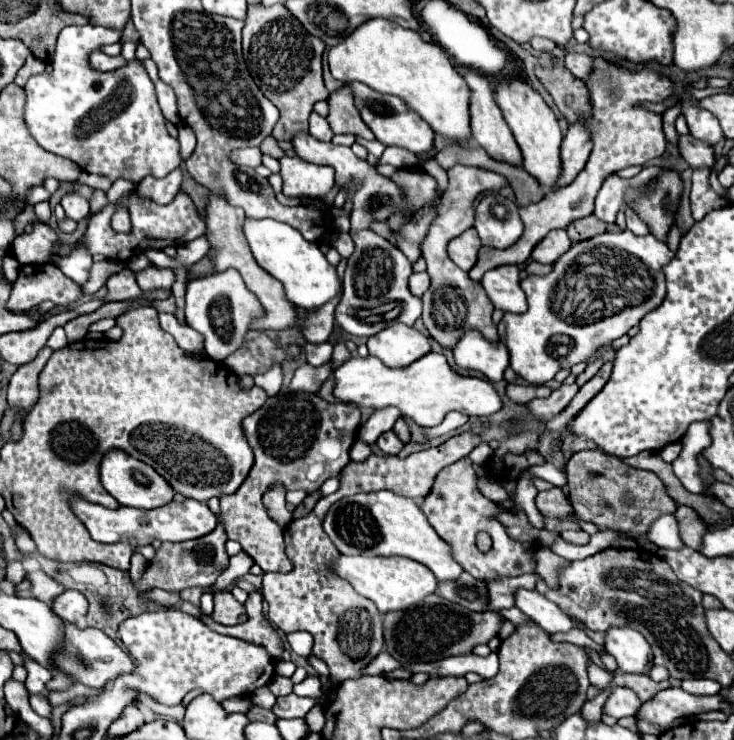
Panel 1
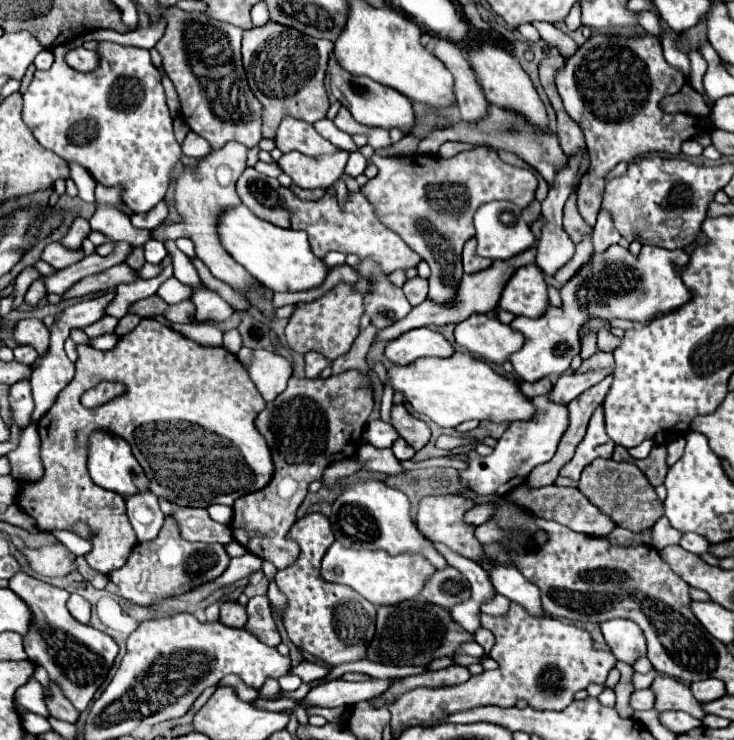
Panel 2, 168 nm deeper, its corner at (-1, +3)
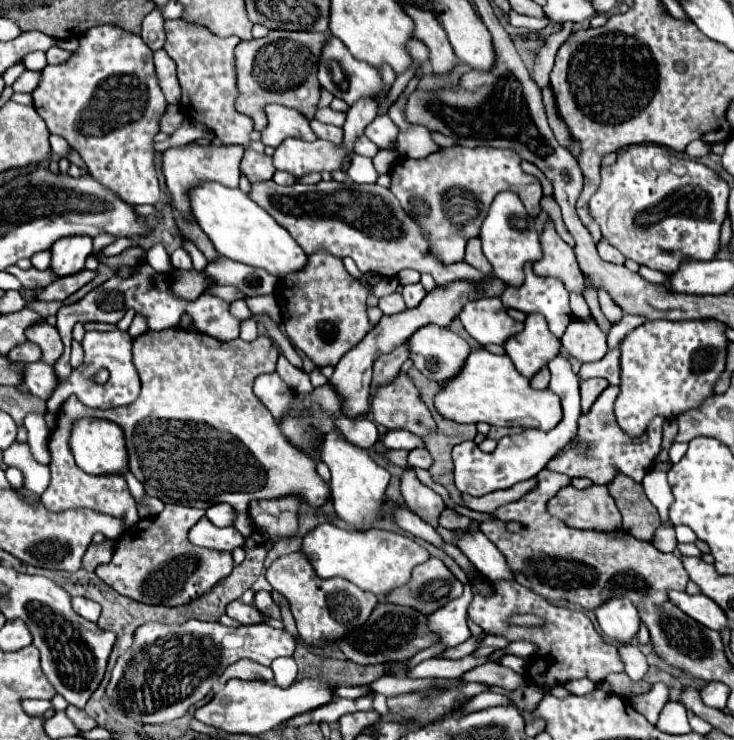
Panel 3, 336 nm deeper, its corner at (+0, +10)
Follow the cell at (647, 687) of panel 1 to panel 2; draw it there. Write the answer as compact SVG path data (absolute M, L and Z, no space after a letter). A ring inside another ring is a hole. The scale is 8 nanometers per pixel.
M657 677L653 681L651 689L657 695L657 703L655 703L657 711L685 711L685 713L693 715L695 719L703 719L707 715L703 711L701 703L697 703L697 699L693 699L689 685L677 681L677 679Z

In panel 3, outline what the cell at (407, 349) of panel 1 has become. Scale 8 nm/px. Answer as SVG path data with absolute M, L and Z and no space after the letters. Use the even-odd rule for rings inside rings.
M434 324L414 332L406 344L414 368L434 382L452 378L470 354L470 346L464 338Z

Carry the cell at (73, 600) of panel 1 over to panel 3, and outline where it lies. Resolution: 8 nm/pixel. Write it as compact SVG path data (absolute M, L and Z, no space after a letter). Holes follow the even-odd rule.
M76 596L72 598L72 608L82 616L82 618L88 618L90 622L96 622L98 616L100 616L100 604L88 600L88 598L82 598L82 596Z

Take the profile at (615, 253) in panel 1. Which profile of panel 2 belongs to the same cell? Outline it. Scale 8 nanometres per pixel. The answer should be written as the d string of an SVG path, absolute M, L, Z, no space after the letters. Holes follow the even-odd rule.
M619 245L609 247L605 253L595 253L583 271L579 271L577 277L573 277L561 289L563 307L549 307L539 319L515 317L511 327L525 335L525 345L509 357L515 373L523 381L533 383L543 377L561 375L567 371L571 359L581 351L579 329L591 317L601 317L605 321L619 317L637 323L649 323L653 317L665 315L685 305L691 295L677 269L683 269L687 263L689 255L685 251L669 251L645 245L639 257L633 257L629 249Z

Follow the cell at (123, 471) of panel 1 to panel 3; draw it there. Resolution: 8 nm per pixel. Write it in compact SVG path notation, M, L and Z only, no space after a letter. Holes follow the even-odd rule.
M82 418L74 422L70 448L76 458L76 464L88 474L126 474L128 468L128 452L124 444L124 432L116 422L98 420L98 418Z

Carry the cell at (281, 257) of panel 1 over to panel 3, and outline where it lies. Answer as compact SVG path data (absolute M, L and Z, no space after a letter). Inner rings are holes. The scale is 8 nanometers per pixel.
M218 182L200 184L190 192L190 202L194 218L212 240L218 254L254 268L262 268L276 278L298 272L306 266L308 256L296 244L296 240L292 240L290 232L284 230L264 208L252 202L240 188L226 188Z

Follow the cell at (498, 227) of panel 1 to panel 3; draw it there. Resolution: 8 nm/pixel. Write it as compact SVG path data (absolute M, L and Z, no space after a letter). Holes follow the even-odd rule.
M500 192L496 194L488 216L480 228L482 252L494 268L494 274L504 280L508 286L520 286L524 282L522 266L526 262L536 262L542 256L542 246L538 240L538 232L534 228L532 216L528 216L522 200L514 192Z

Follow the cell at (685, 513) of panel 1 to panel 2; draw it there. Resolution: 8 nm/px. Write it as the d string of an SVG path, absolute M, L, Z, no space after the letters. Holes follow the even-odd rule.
M661 517L655 523L653 531L651 531L651 545L655 549L663 549L667 545L675 545L675 543L679 543L679 539L681 539L681 533L673 531L673 527L669 527L669 521L665 517Z

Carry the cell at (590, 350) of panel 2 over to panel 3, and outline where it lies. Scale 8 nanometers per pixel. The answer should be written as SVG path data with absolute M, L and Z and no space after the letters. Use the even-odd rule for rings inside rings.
M570 294L570 308L572 308L574 316L576 316L578 320L582 320L582 322L586 322L586 320L592 318L586 300L584 300L580 294Z

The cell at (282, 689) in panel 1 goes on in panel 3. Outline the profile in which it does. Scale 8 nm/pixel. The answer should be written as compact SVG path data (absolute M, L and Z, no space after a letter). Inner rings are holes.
M242 659L224 670L224 674L220 676L220 682L226 684L230 678L240 678L240 680L258 680L258 678L272 680L272 668L262 666L248 659Z

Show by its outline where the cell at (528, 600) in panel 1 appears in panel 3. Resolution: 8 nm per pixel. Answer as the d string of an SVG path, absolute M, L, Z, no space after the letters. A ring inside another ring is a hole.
M464 532L456 546L470 558L470 562L492 582L496 580L514 580L504 554L482 534L482 532Z

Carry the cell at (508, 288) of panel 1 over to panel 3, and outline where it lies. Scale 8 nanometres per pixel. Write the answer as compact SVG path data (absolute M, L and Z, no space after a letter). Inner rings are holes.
M532 264L524 266L524 284L520 288L506 288L500 296L506 308L516 308L524 314L538 312L548 320L554 336L562 336L574 314L568 306L568 290L556 278L536 276Z

